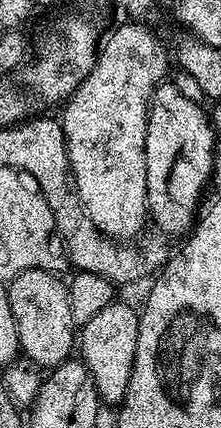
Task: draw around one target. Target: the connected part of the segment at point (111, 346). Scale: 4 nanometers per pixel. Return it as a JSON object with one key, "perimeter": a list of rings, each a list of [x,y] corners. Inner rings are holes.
{"perimeter":[[[115,303],[96,311],[92,319],[80,329],[80,360],[92,375],[99,398],[117,406],[128,391],[128,379],[132,375],[136,355],[136,335],[138,334],[138,313],[130,305]]]}

